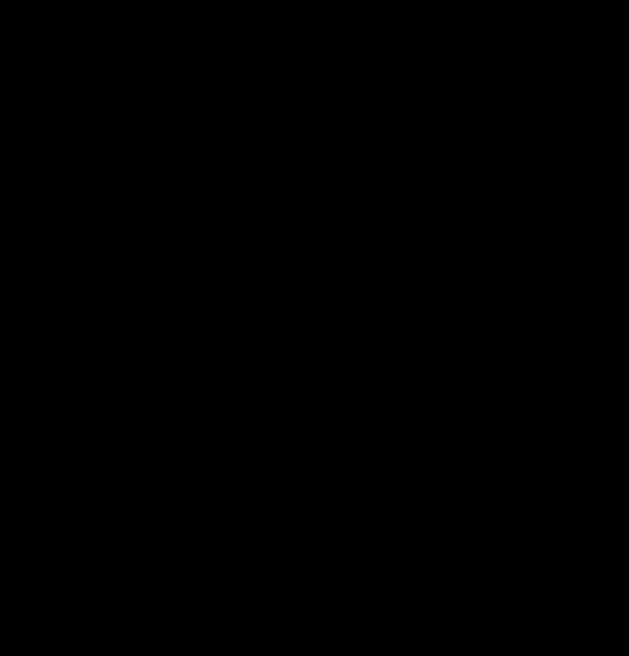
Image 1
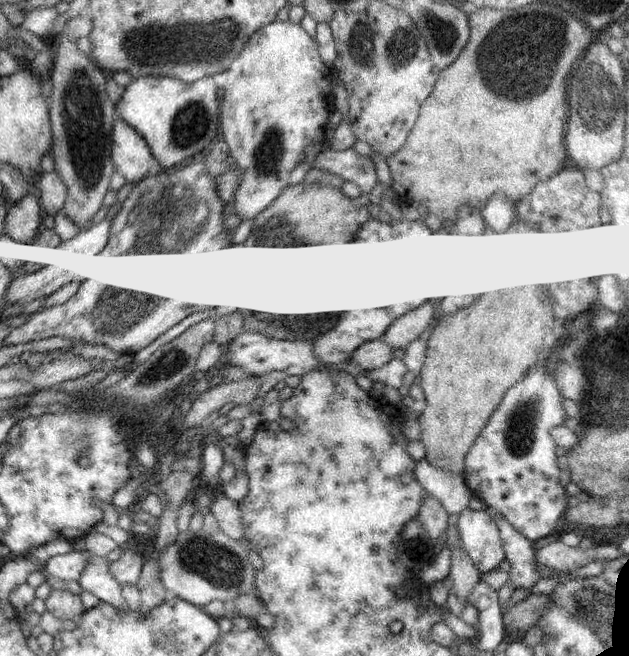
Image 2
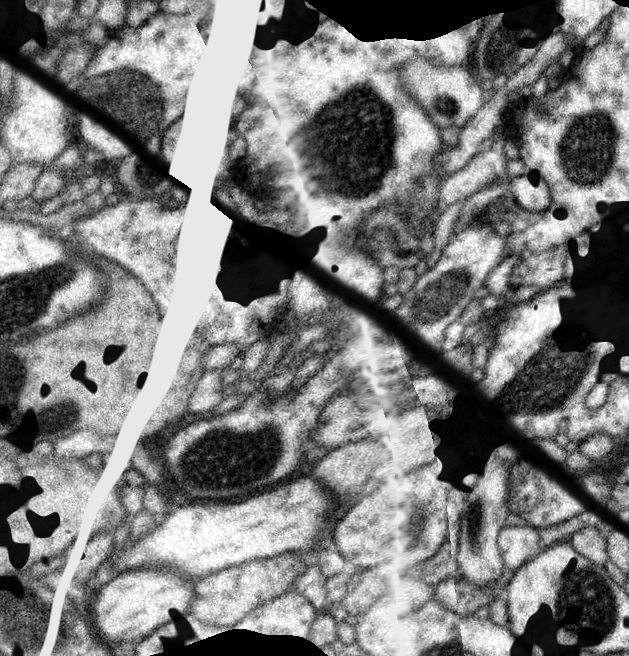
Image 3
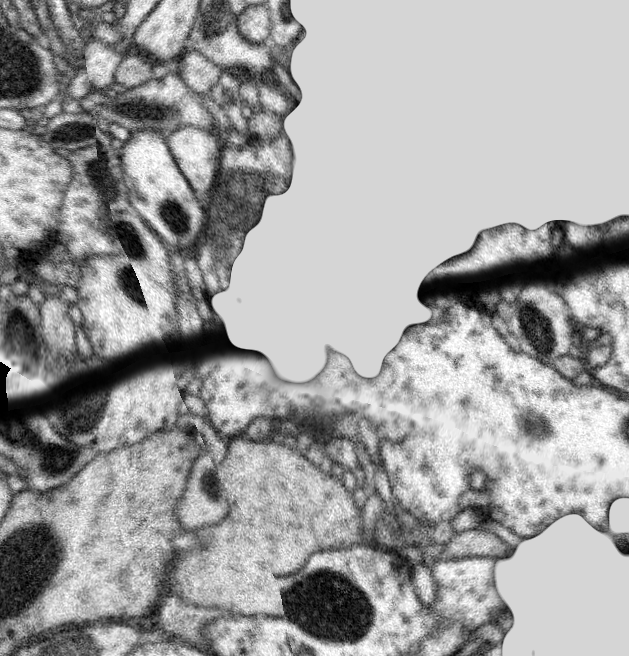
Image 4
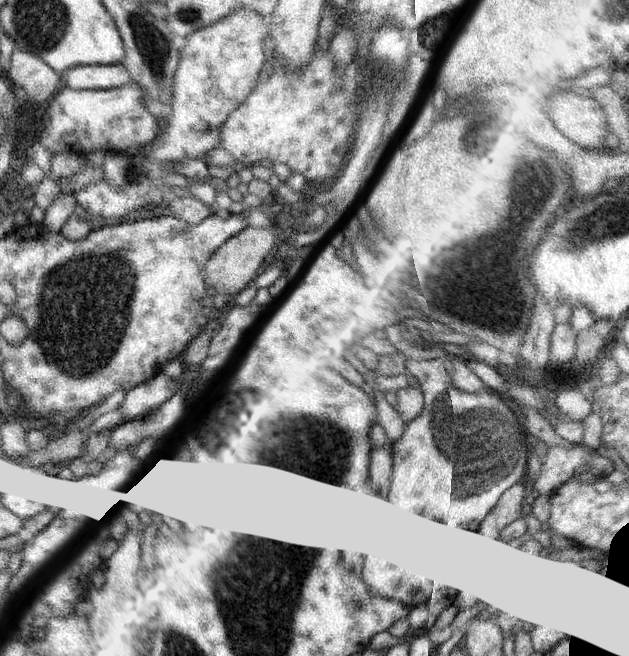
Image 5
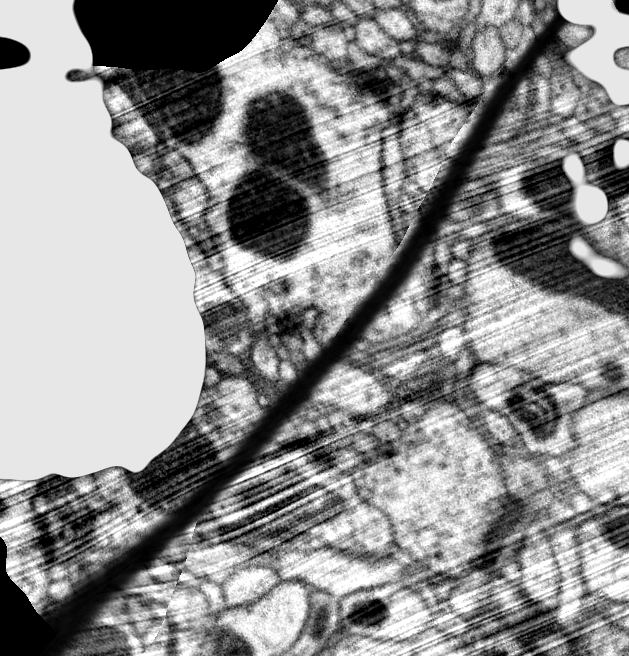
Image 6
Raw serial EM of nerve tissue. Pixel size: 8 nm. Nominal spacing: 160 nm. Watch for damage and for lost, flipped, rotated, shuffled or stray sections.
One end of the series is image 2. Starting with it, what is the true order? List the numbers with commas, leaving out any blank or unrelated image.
2, 4, 6, 5, 3

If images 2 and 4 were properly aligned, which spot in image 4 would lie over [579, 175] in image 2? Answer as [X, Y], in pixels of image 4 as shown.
[164, 626]

